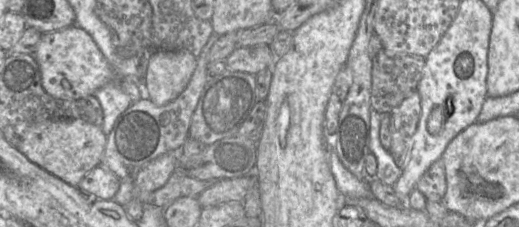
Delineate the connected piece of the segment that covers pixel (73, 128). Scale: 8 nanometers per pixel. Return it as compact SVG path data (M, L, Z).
M81 119L45 120L30 126L16 147L27 159L71 186L99 166L107 143L102 127Z

